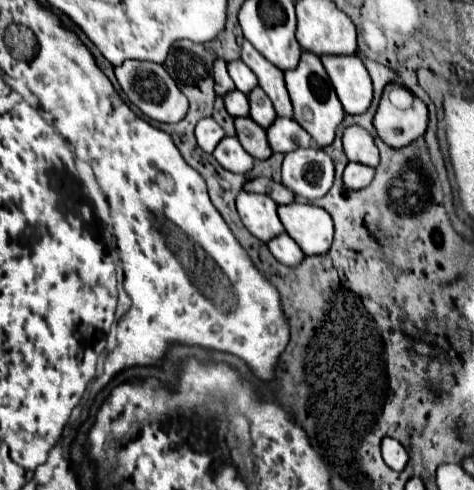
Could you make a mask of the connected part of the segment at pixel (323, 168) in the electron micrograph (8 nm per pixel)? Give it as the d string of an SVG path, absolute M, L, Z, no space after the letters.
M299 148L285 154L283 184L309 200L321 198L329 192L335 180L333 160L321 148Z

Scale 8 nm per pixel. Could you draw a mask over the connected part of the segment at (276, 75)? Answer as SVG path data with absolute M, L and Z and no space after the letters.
M247 40L243 42L243 50L241 50L241 60L257 74L259 78L259 86L265 90L265 94L271 98L277 116L293 116L293 106L291 106L291 98L289 92L285 88L285 78L283 72L277 70L275 64L269 64L269 60L265 60L265 56L261 56L253 44L249 44Z

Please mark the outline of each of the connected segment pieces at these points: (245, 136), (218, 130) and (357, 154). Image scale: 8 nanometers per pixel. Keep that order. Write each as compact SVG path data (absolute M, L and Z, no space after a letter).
M235 118L235 128L237 128L237 138L241 146L259 160L267 160L273 150L269 150L269 142L265 136L265 128L255 124L251 118Z
M203 118L203 120L199 120L199 124L197 124L197 128L195 128L197 144L199 144L205 152L213 152L215 146L221 142L223 136L225 136L225 130L223 130L213 118Z
M357 124L345 130L343 148L351 162L361 162L367 166L379 164L379 150L375 146L375 136Z

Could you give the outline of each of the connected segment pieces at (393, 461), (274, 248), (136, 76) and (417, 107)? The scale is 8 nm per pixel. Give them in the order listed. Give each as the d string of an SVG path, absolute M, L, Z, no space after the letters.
M385 438L383 444L381 444L381 452L383 452L383 460L389 468L393 470L403 470L409 456L407 456L407 450L393 438Z
M281 234L281 236L275 236L273 240L267 242L271 254L281 262L281 264L287 264L287 266L297 266L301 264L301 260L305 258L305 254L301 252L301 248L297 246L297 242L289 236L289 234Z
M125 60L121 66L115 68L115 76L127 94L127 98L149 118L159 122L179 122L187 114L187 98L181 94L173 78L165 72L161 64L145 62L145 60Z
M387 88L381 96L373 124L377 128L377 134L389 146L401 148L425 134L427 120L429 120L429 112L421 98L413 96L407 108L399 108L391 102L389 88Z

